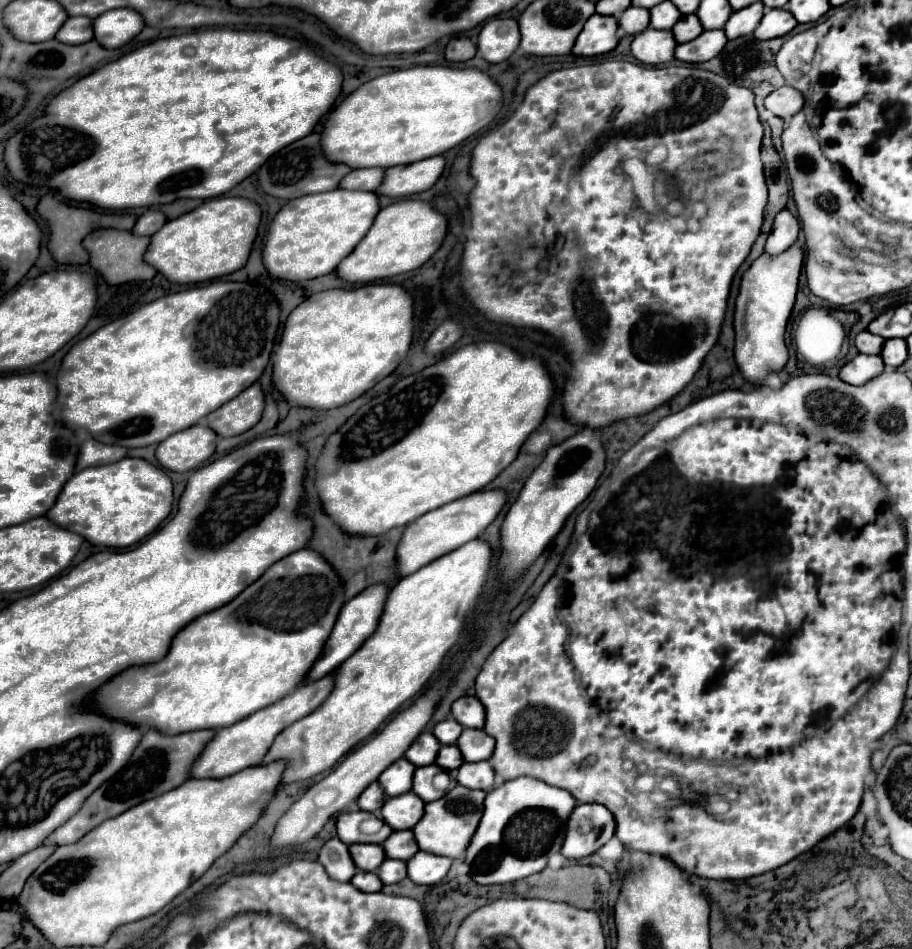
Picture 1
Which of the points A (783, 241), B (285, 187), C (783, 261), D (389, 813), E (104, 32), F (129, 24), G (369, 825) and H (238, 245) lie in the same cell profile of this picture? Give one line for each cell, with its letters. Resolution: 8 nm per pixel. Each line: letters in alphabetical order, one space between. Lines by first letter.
A
B
C
D
E F
G
H

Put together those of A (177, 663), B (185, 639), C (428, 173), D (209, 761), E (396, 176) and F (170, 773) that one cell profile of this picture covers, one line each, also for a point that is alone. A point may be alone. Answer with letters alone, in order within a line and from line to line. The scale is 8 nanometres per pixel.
A B
C E
D
F

